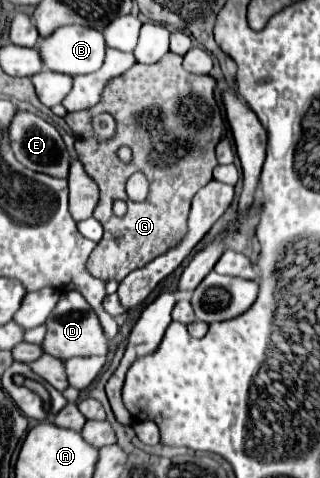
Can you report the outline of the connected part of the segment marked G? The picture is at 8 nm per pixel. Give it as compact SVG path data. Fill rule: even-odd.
M167 52L159 62L147 66L147 64L133 64L127 72L111 78L107 82L107 88L103 88L103 96L95 108L79 110L79 112L69 112L65 114L67 126L75 132L75 152L79 162L83 164L87 176L99 186L99 204L95 206L93 218L97 218L105 230L103 238L97 242L95 250L91 252L87 260L87 270L95 278L103 278L105 282L117 280L121 282L129 272L143 268L149 264L153 258L161 256L163 252L171 250L175 244L183 240L187 234L187 216L191 208L191 198L213 178L211 172L217 166L215 158L215 146L225 134L225 124L221 118L221 110L217 108L217 102L213 98L213 88L215 80L207 74L191 74L183 70L181 66L183 58L179 54ZM109 112L115 118L117 130L113 138L103 140L91 130L91 118L93 114ZM121 146L129 146L133 150L133 160L127 164L119 160L117 150ZM143 172L149 180L149 196L143 202L133 202L125 194L125 182L129 180L131 174ZM115 200L125 200L127 202L127 214L123 218L117 218L113 214L113 202Z

